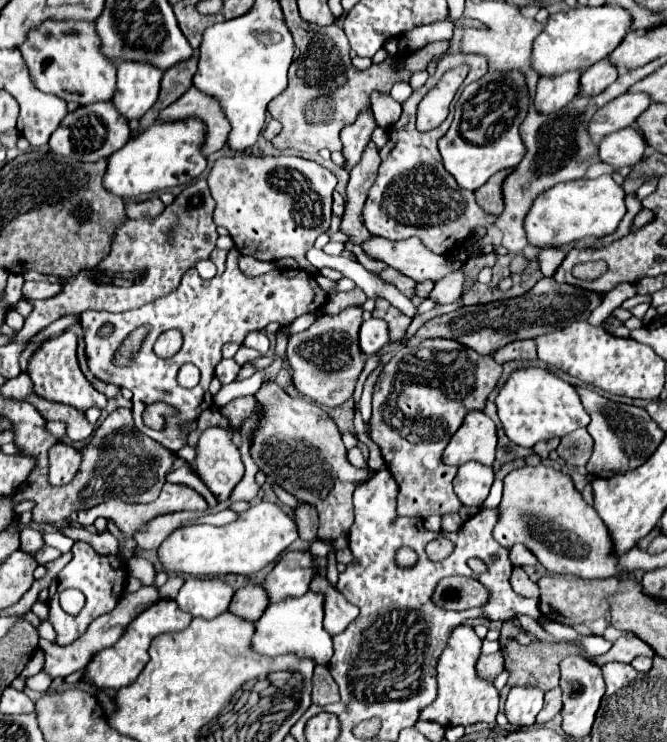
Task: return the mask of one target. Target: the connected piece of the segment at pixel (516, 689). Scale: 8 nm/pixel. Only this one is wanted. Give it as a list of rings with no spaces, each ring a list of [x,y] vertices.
[[[513,686],[509,690],[507,702],[505,702],[505,716],[511,724],[519,724],[519,726],[533,726],[535,724],[535,716],[539,714],[539,710],[543,708],[543,692],[535,686]]]

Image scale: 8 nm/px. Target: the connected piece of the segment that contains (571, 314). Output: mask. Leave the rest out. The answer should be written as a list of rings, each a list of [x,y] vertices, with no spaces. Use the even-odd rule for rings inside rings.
[[[541,278],[523,296],[483,304],[483,310],[481,308],[461,308],[457,312],[427,320],[415,332],[415,336],[421,340],[453,338],[453,340],[461,342],[463,346],[473,348],[479,354],[491,354],[497,348],[511,344],[515,340],[535,338],[539,334],[549,334],[553,330],[561,330],[561,328],[569,326],[571,322],[587,320],[591,316],[591,312],[601,304],[601,300],[603,300],[603,294],[597,294],[593,290],[577,288],[571,284],[557,284],[553,278]]]

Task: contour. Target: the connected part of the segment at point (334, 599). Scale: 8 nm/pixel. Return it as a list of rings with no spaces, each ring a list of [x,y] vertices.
[[[315,576],[315,580],[311,582],[311,590],[325,594],[325,622],[323,622],[325,630],[331,636],[345,632],[347,626],[357,618],[359,608],[349,604],[341,592],[331,588],[327,578],[323,576]]]

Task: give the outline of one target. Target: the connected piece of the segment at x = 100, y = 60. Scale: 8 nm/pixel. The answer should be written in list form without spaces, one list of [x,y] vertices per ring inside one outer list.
[[[45,20],[41,26],[29,30],[19,50],[33,84],[41,92],[55,94],[65,102],[77,102],[83,106],[113,98],[117,64],[113,58],[105,58],[105,54],[101,54],[101,38],[93,22]]]

